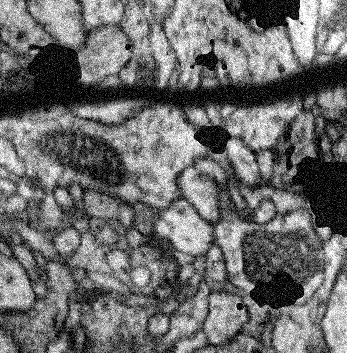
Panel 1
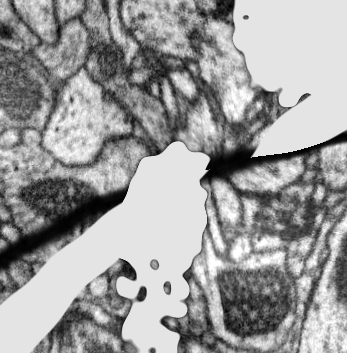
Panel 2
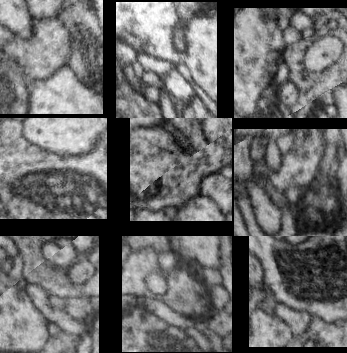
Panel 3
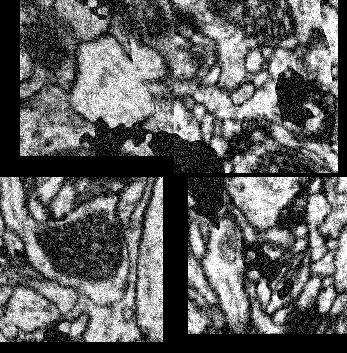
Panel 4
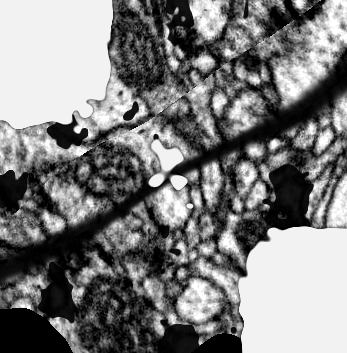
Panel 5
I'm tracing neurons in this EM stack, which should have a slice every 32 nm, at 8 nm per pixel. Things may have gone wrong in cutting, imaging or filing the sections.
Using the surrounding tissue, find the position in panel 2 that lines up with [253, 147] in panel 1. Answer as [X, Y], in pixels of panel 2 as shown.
[240, 187]

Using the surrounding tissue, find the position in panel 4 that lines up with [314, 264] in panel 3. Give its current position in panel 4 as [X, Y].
[75, 240]

